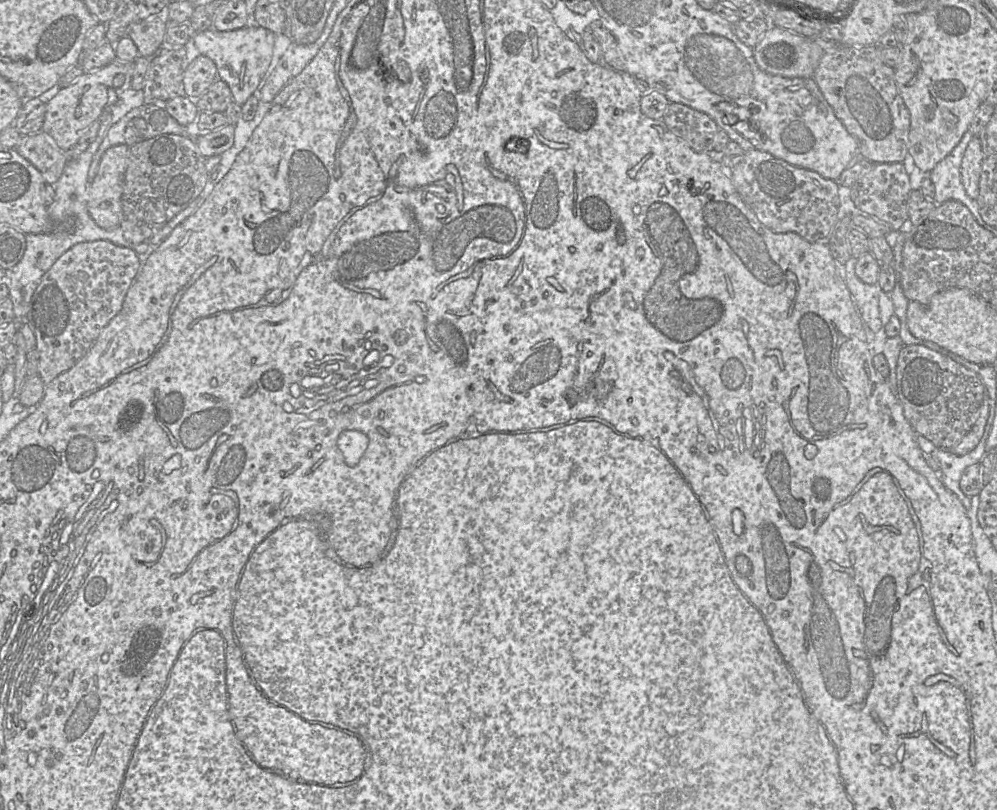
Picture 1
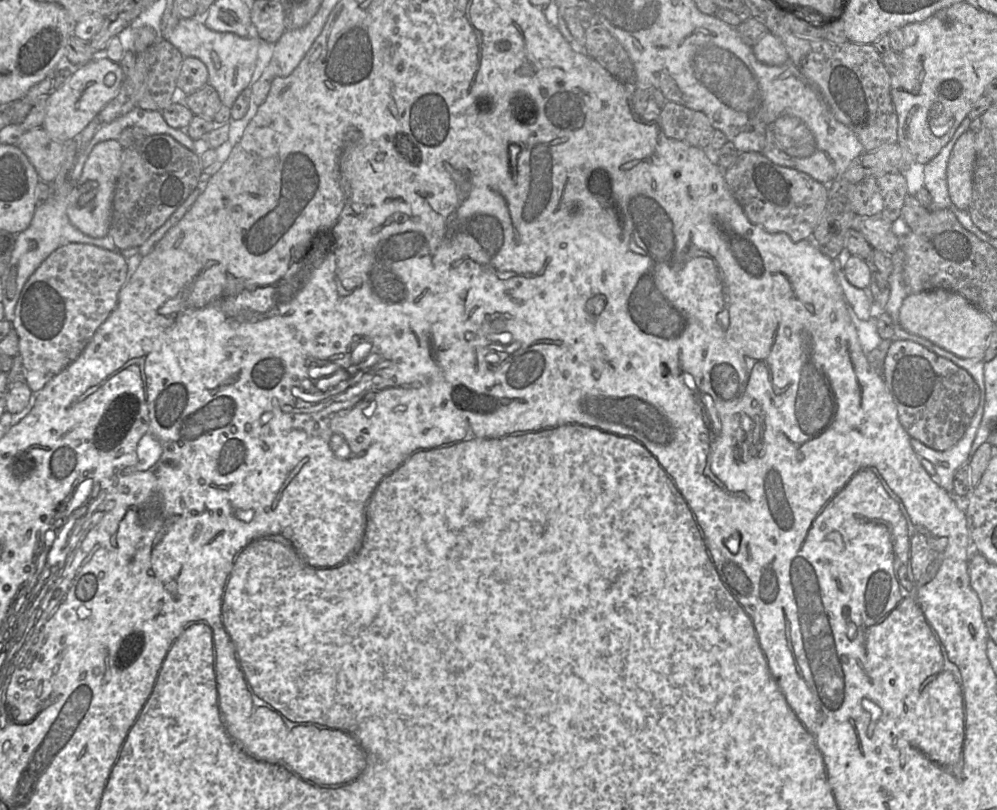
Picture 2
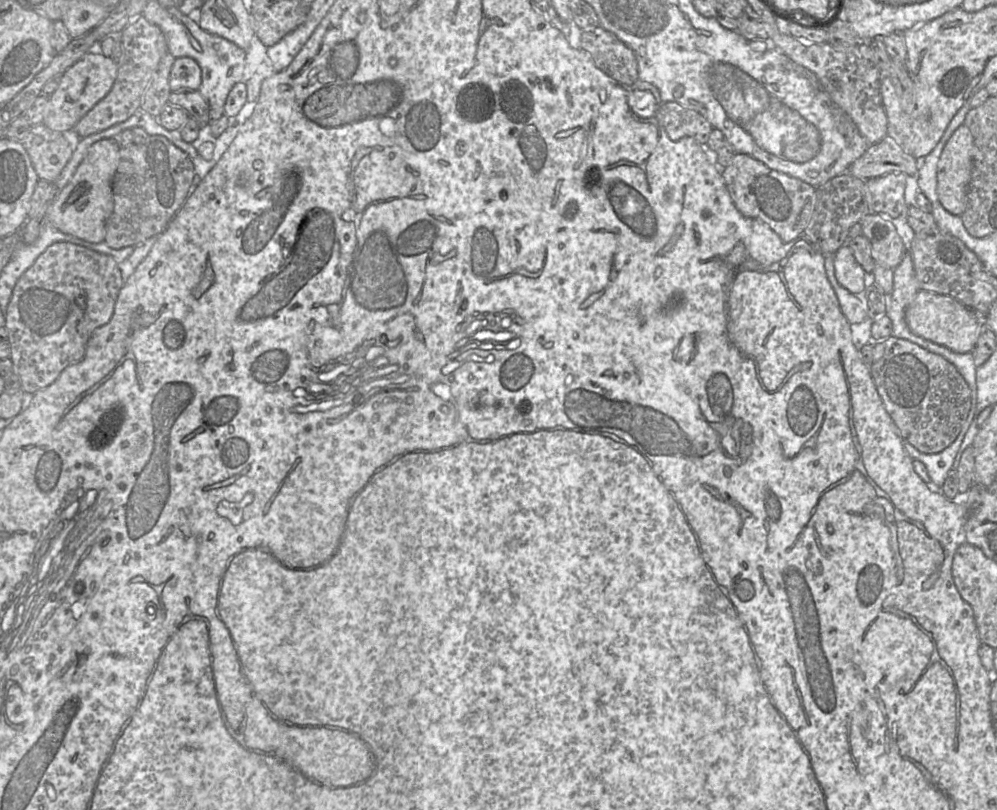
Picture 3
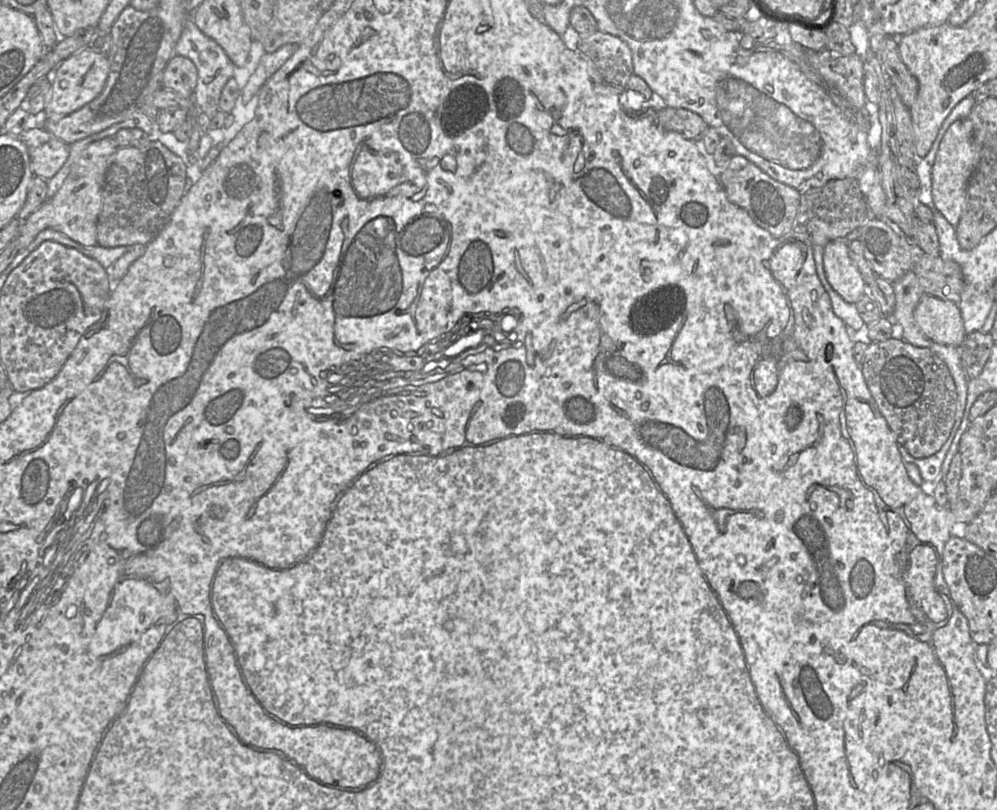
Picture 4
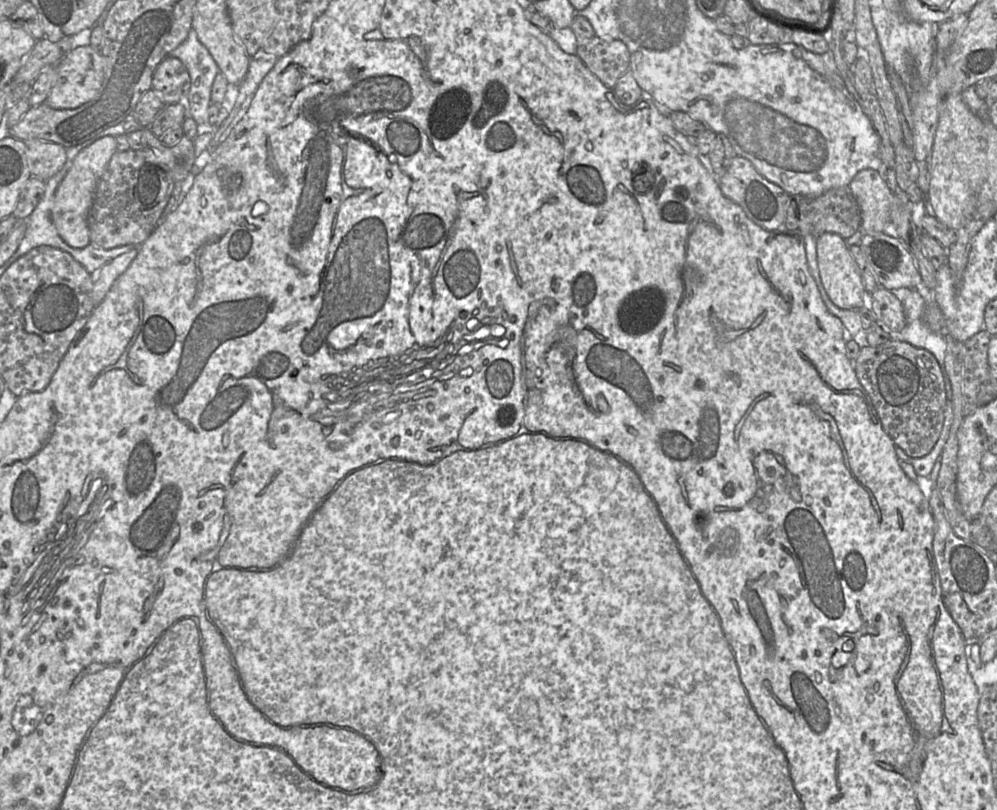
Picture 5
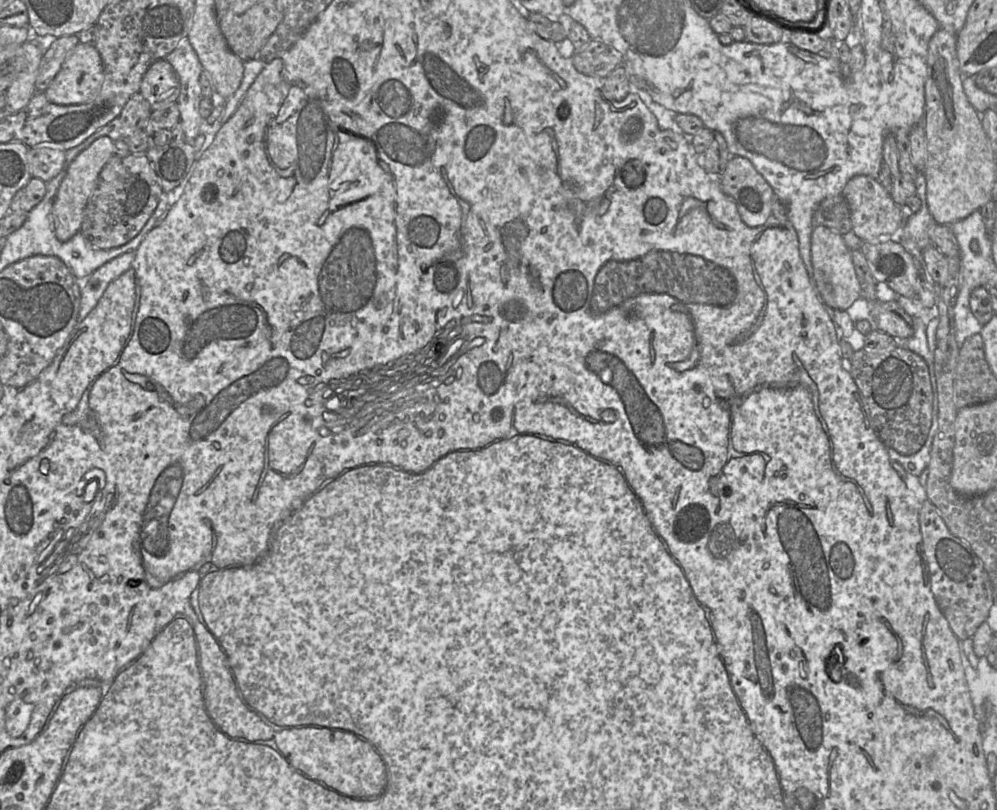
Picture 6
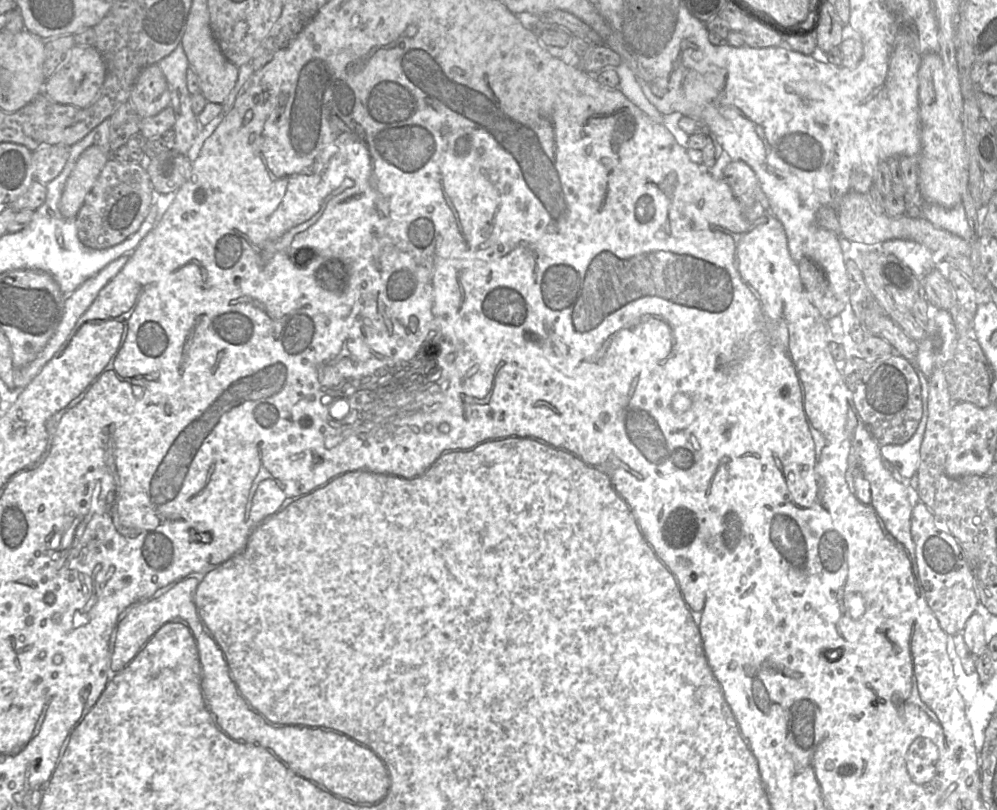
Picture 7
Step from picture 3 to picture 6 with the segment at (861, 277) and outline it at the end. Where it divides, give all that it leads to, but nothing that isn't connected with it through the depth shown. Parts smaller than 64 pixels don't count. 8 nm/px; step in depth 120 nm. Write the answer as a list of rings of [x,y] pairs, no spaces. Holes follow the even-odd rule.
[[[814,226],[811,236],[811,260],[823,304],[846,311],[860,298],[860,284],[843,236],[825,226]]]

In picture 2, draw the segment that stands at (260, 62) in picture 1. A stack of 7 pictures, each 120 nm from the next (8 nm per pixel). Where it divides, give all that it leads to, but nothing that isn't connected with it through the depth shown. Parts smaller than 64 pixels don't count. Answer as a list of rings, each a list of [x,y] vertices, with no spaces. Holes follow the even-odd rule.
[[[181,18],[165,40],[174,45],[184,57],[200,59],[208,70],[208,84],[215,88],[222,104],[231,107],[239,94],[250,87],[255,71],[260,40],[240,37],[231,32],[216,32],[207,28],[202,19]]]

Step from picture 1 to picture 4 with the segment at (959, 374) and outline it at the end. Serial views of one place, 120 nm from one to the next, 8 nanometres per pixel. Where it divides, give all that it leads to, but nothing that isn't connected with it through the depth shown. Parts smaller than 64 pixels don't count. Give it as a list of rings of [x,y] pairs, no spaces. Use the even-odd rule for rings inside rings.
[[[894,335],[888,340],[869,344],[860,368],[868,390],[897,443],[914,458],[927,458],[937,453],[947,441],[955,423],[957,391],[946,364],[930,349],[916,347],[899,335]]]

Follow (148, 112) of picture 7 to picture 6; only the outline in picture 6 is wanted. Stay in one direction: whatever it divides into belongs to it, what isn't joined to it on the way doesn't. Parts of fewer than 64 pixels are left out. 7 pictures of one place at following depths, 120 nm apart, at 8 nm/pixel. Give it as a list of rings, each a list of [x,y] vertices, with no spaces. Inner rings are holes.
[[[166,59],[154,62],[144,74],[139,93],[149,102],[152,110],[165,109],[177,102],[180,83],[172,65]]]

